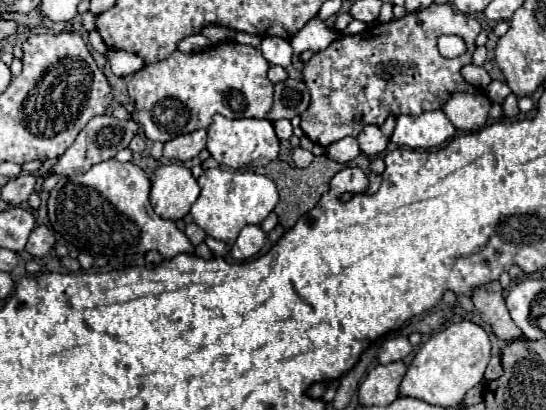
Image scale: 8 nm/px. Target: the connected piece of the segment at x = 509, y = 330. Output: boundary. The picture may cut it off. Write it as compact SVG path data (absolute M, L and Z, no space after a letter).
M492 281L484 287L474 289L472 295L476 311L482 315L482 319L490 325L492 333L502 341L514 341L522 339L522 331L514 325L510 319L510 313L504 303L504 289L498 281Z

